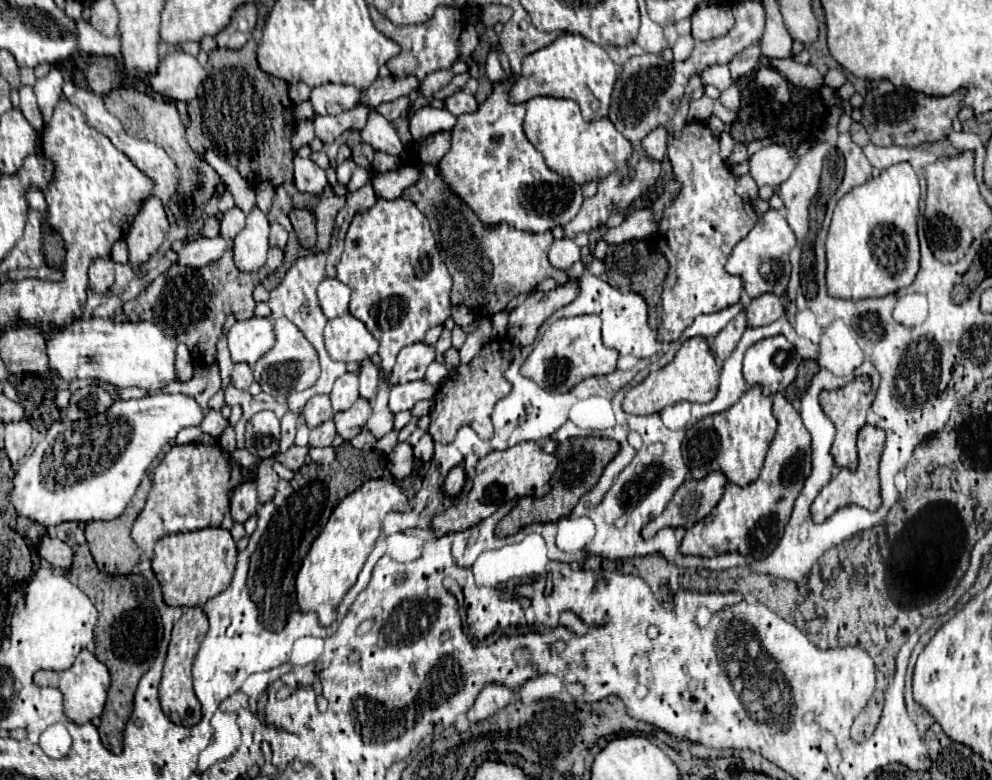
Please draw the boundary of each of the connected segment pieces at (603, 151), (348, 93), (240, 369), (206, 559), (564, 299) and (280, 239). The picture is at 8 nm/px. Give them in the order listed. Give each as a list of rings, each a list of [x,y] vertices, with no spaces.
[[[534,96],[526,102],[524,132],[532,146],[544,156],[548,168],[564,178],[572,178],[576,184],[600,182],[628,164],[634,152],[630,140],[626,140],[608,118],[584,120],[580,106],[574,100],[554,96]]]
[[[322,84],[312,88],[310,102],[316,114],[340,114],[360,106],[364,92],[350,84]]]
[[[236,364],[234,366],[234,372],[232,372],[232,384],[240,390],[248,390],[250,384],[254,382],[254,376],[252,376],[252,368],[248,364]]]
[[[202,528],[160,538],[152,558],[152,570],[162,586],[164,602],[168,606],[204,606],[228,588],[236,568],[236,554],[236,542],[224,528]]]
[[[570,280],[550,292],[532,292],[508,316],[508,336],[518,346],[530,346],[536,340],[542,322],[558,308],[570,304],[578,296],[578,282]]]
[[[272,224],[270,226],[270,246],[284,248],[286,240],[288,240],[288,232],[280,224]]]

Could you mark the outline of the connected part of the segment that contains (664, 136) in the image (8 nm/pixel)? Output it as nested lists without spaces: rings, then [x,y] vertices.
[[[660,126],[660,128],[654,128],[644,140],[642,140],[642,146],[646,150],[646,154],[654,160],[662,160],[666,156],[666,150],[668,150],[668,128]]]

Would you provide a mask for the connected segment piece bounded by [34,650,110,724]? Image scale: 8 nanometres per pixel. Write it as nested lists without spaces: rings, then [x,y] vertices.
[[[82,650],[76,658],[76,662],[64,670],[64,672],[52,672],[52,670],[40,670],[34,674],[34,682],[40,686],[56,686],[64,694],[64,708],[66,716],[74,720],[76,724],[84,724],[94,720],[96,716],[102,714],[106,694],[110,688],[110,674],[108,668],[88,650]]]

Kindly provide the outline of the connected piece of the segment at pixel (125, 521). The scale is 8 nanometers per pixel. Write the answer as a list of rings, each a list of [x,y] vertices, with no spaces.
[[[154,466],[148,470],[148,476],[144,476],[140,488],[136,490],[132,502],[128,504],[128,508],[124,510],[124,514],[120,514],[116,520],[110,520],[110,522],[104,522],[104,520],[92,520],[86,524],[86,542],[90,546],[90,552],[98,564],[98,568],[106,574],[130,574],[134,570],[134,566],[138,564],[140,560],[140,548],[136,546],[136,542],[132,540],[130,536],[130,528],[134,524],[134,520],[138,518],[138,514],[142,512],[144,504],[146,504],[146,498],[148,498],[148,492],[152,488],[152,470]]]

